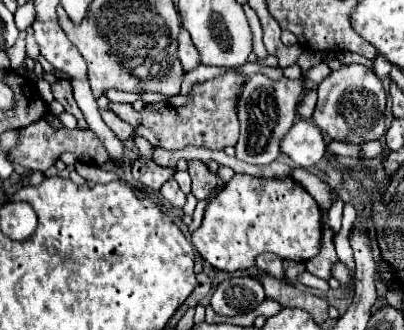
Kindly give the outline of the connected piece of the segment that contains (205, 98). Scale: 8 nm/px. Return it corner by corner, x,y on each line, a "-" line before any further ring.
231,70
221,78
197,84
191,90
191,102
185,108
169,106
163,114
153,112
151,106
135,112
131,104
111,104
111,110
121,120
135,126
135,136
147,138
153,146
161,146
165,150
181,150
185,146
223,150
227,146
235,146
239,138
239,122
235,114
235,90
239,90
239,82
243,82
243,76
237,76

